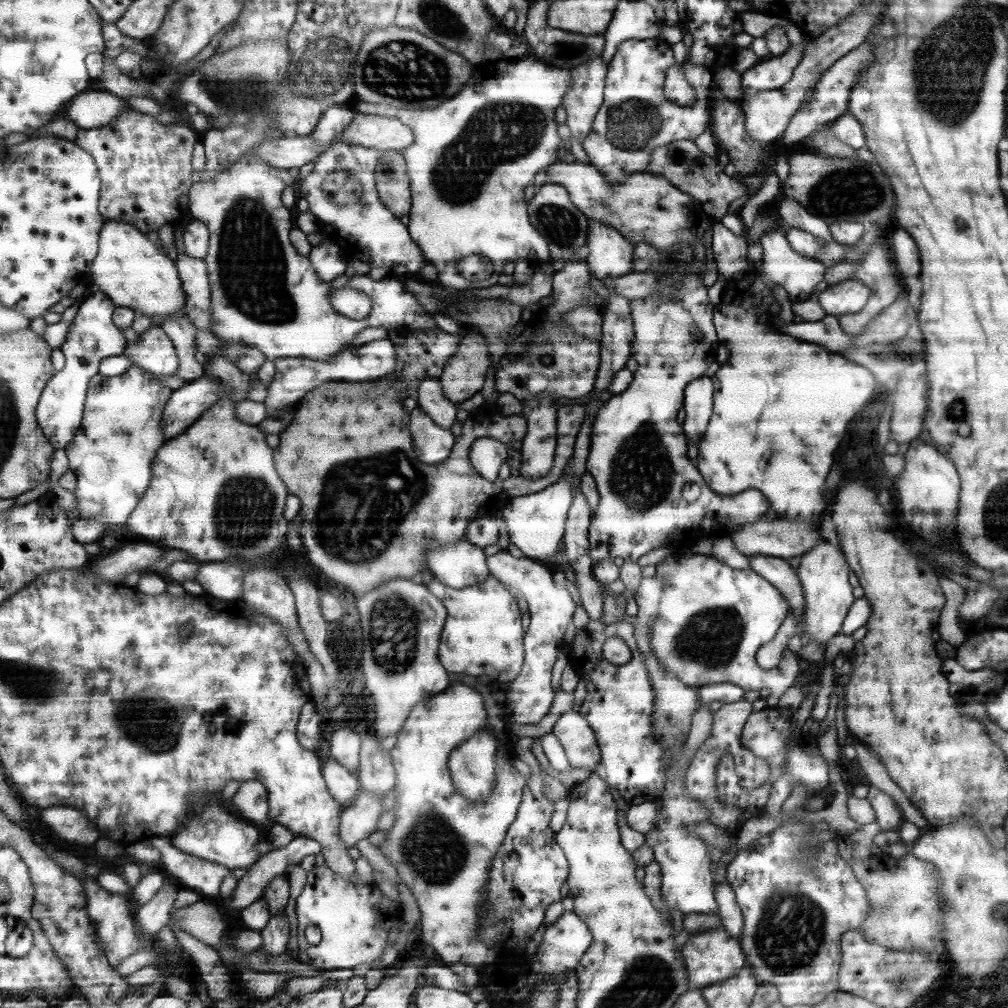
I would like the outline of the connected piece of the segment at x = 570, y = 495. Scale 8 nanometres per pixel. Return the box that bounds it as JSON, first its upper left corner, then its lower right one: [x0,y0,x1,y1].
[499,414,595,564]

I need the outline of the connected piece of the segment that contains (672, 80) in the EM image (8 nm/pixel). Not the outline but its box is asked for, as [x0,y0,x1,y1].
[665,41,698,106]

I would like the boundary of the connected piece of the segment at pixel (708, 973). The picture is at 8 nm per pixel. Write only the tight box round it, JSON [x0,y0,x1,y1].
[681,926,747,990]

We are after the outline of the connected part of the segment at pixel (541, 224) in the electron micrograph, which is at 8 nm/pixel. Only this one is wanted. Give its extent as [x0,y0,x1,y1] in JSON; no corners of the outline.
[528,184,588,261]

